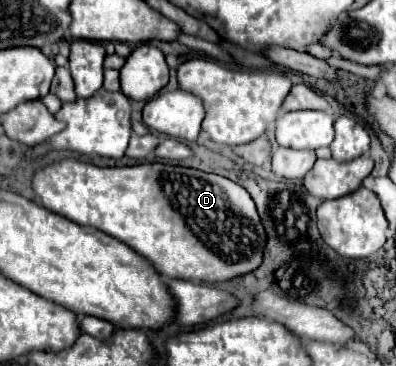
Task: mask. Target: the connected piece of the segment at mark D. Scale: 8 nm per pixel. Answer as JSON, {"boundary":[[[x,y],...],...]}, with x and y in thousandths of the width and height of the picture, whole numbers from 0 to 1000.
{"boundary":[[[164,432],[114,454],[109,464],[93,464],[83,481],[83,519],[114,568],[174,596],[179,607],[245,623],[316,661],[356,699],[381,710],[396,743],[422,765],[457,760],[543,776],[619,754],[664,716],[664,667],[674,661],[674,639],[664,628],[644,552],[614,508],[553,475],[407,443],[311,459],[250,459],[189,432]]]}

